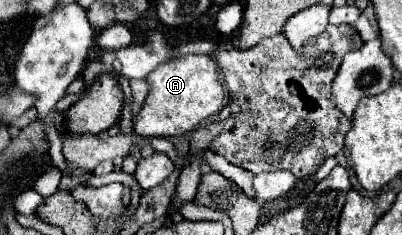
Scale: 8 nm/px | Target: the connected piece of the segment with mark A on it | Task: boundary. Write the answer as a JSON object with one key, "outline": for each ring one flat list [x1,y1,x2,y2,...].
{"outline":[[187,54,159,64,159,68,155,68,155,72,147,76,149,94,139,114,135,116,135,132,143,138,171,138,191,132,199,122,203,122,211,114,217,114,223,108,225,92,217,76,219,72,215,60,205,54]]}

